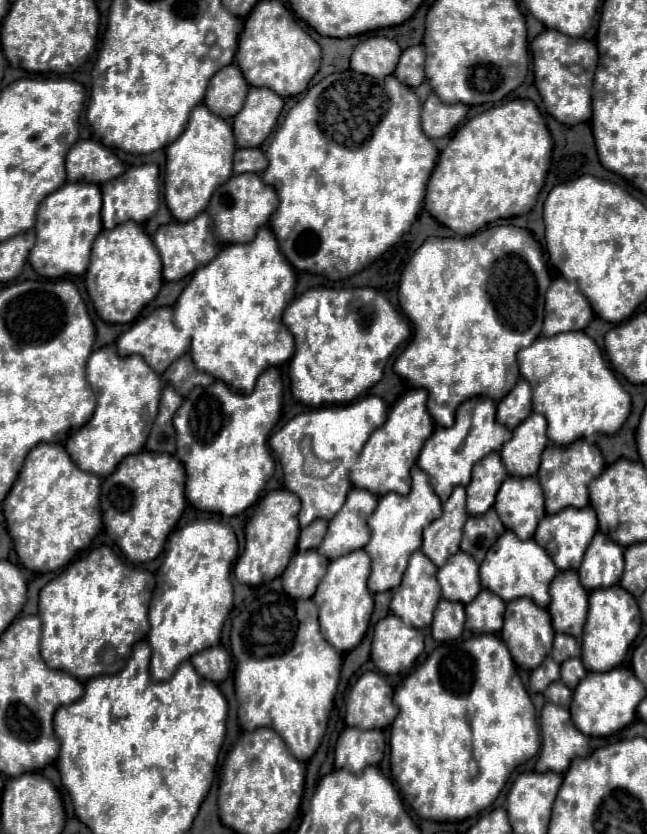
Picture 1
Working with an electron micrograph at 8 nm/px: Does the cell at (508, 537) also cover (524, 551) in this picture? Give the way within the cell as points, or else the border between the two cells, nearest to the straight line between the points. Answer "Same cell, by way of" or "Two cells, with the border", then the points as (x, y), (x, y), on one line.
Same cell, by way of (514, 548)

